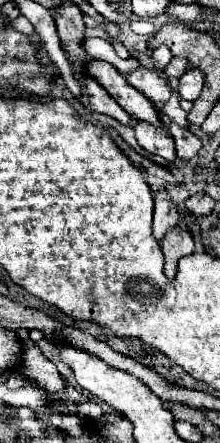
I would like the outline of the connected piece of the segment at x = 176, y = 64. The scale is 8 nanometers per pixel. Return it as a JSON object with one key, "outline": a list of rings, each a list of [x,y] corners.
{"outline":[[[173,57],[169,61],[169,65],[163,69],[167,77],[181,77],[185,71],[187,71],[187,63],[185,63],[185,57]]]}

